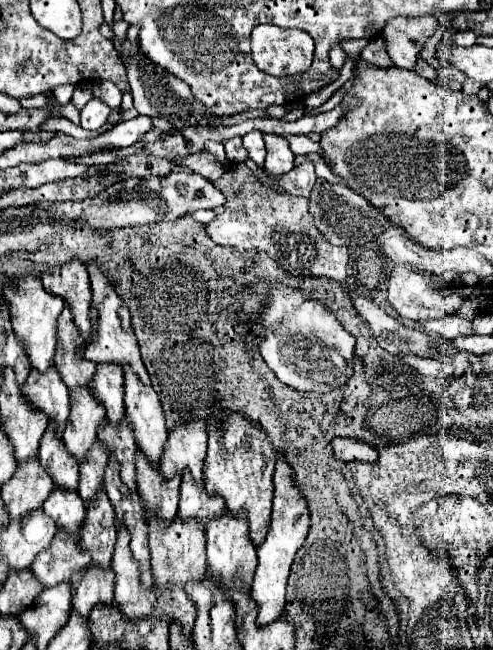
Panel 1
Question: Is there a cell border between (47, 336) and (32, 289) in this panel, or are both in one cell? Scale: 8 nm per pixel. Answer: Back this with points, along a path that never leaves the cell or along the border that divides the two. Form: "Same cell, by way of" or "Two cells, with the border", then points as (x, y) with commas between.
Same cell, by way of (38, 313)

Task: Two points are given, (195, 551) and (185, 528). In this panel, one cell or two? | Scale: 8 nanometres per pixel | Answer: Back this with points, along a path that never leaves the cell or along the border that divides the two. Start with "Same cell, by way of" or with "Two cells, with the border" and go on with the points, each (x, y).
Same cell, by way of (193, 538)

